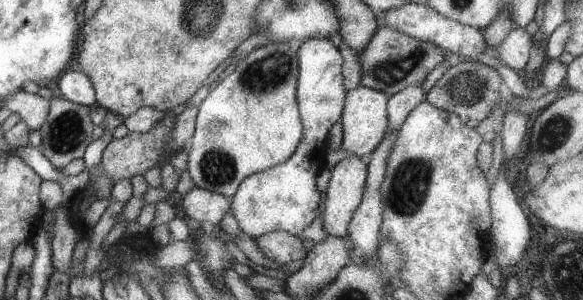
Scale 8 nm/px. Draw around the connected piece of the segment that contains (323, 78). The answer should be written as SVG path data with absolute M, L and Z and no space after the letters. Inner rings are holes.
M308 38L295 46L299 61L299 77L296 83L296 99L302 120L303 137L295 153L284 163L256 172L244 178L238 193L231 198L231 213L238 221L239 229L251 238L268 232L285 231L297 235L318 215L318 191L316 175L320 167L314 167L320 159L328 129L342 117L346 101L342 87L342 57L328 38Z

